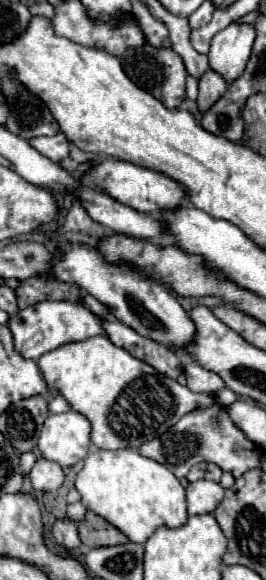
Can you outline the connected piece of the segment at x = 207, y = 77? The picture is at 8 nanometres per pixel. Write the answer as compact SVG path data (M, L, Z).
M213 69L205 71L205 75L201 75L199 79L199 97L197 97L199 111L205 113L225 91L227 91L227 81Z

